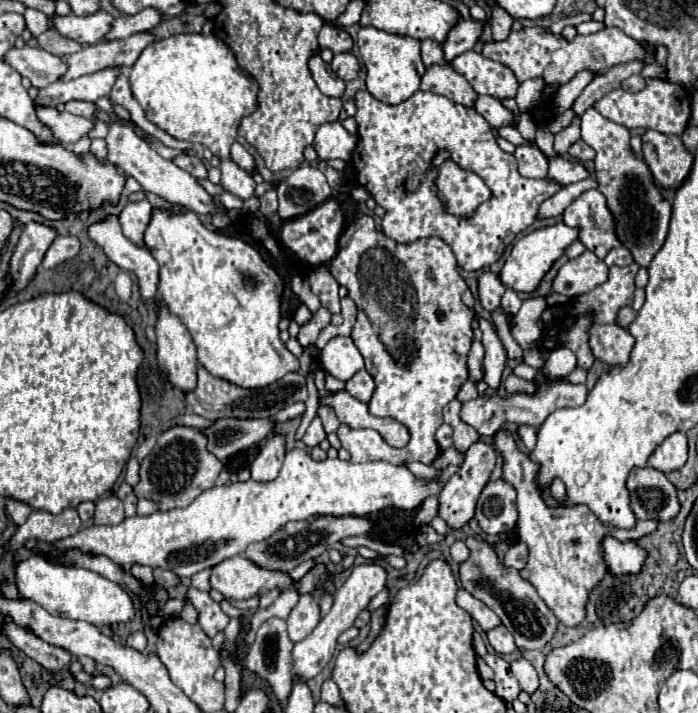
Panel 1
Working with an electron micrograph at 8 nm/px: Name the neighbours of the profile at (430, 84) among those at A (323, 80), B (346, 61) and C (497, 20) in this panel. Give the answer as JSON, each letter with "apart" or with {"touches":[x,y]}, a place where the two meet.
{"A":"apart","B":"apart","C":"apart"}

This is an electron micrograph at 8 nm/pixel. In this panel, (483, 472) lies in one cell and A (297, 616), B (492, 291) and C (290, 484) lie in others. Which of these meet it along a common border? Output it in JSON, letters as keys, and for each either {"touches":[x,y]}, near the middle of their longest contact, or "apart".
{"A":"apart","B":"apart","C":{"touches":[450,478]}}

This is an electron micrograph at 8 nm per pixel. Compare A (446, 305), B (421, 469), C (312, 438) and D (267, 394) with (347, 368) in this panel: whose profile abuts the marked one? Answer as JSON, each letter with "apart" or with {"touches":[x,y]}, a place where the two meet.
{"A":{"touches":[358,350]},"B":"apart","C":"apart","D":"apart"}

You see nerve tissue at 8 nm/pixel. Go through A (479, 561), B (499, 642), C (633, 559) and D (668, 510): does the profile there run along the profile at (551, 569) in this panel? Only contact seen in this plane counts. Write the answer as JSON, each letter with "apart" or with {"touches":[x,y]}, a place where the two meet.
{"A":{"touches":[539,596]},"B":"apart","C":{"touches":[616,540]},"D":{"touches":[648,518]}}

